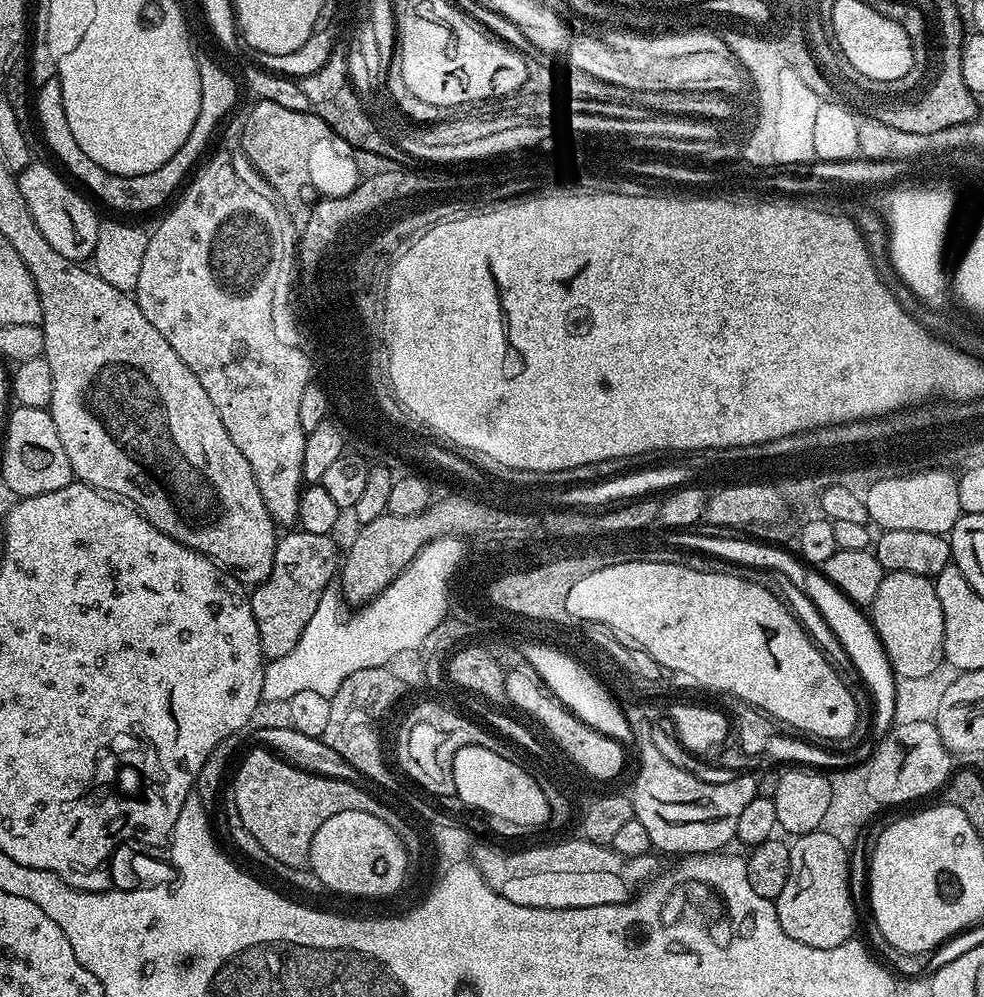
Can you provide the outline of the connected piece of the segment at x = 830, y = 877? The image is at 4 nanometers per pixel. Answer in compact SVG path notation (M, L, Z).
M827 830L807 832L795 837L790 847L790 878L782 886L782 894L774 901L778 922L790 938L806 942L822 950L842 946L853 939L856 928L856 904L848 885L849 849Z

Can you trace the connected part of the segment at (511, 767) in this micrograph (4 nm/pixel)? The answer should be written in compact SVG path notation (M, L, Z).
M470 745L454 754L453 770L454 786L459 786L460 796L472 804L480 804L487 812L500 812L503 822L512 822L515 826L525 824L528 828L540 828L549 823L550 807L541 787L526 770L509 759L482 746Z

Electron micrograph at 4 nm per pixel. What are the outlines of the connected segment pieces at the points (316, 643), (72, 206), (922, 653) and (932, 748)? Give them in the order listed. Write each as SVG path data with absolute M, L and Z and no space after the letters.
M430 544L427 550L418 553L413 560L372 600L359 609L357 616L344 620L342 596L339 591L329 590L322 594L322 602L318 602L318 610L314 610L314 618L306 622L306 630L302 630L302 638L298 638L298 646L286 654L281 660L269 660L264 665L264 681L262 697L265 701L280 700L286 702L298 690L314 690L323 696L332 697L342 686L350 674L357 670L377 668L385 665L392 656L402 654L411 644L417 644L418 637L425 636L428 628L433 628L438 618L436 612L436 547Z
M39 162L25 166L18 174L22 198L26 198L26 206L30 206L30 214L42 238L46 238L46 242L50 242L50 246L54 246L54 250L58 250L62 258L70 258L77 262L91 261L94 246L98 242L101 217L96 216L95 210L92 209L93 201L83 191L73 187L59 171L57 172L50 165Z
M889 572L878 586L878 595L870 606L870 619L878 638L884 647L888 661L892 663L893 673L902 678L923 678L937 666L944 663L944 619L942 606L938 602L936 585L929 577L905 572Z
M933 721L896 724L879 739L880 745L877 746L872 761L866 764L866 790L870 790L870 798L874 798L878 806L908 804L931 792L939 793L948 783L948 778L954 771L954 756L942 742Z

